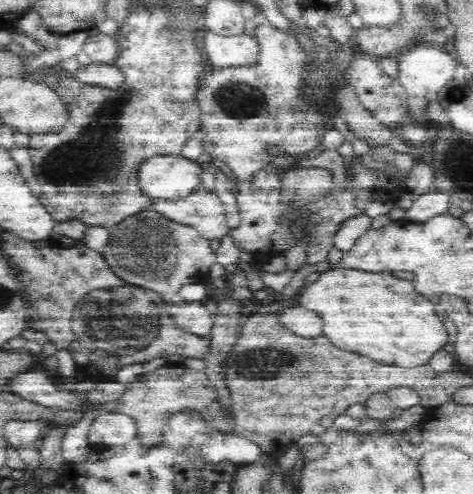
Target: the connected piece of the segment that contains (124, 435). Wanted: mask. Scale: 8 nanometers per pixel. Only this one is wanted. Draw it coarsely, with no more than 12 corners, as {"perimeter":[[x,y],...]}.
{"perimeter":[[101,412],[91,424],[91,444],[135,442],[134,420]]}

